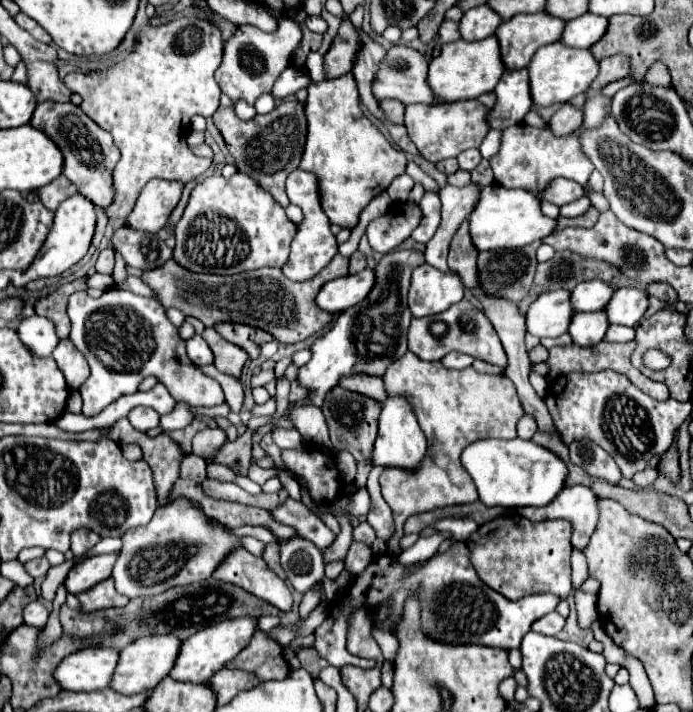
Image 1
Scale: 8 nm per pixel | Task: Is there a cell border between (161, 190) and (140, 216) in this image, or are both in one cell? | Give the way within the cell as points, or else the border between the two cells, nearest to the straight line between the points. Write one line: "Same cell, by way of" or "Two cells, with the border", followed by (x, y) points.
Same cell, by way of (152, 205)

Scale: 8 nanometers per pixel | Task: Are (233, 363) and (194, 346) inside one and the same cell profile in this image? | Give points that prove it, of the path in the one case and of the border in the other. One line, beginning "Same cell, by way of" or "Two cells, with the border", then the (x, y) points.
Two cells, with the border (202, 335), (203, 339), (207, 342), (207, 345), (209, 345), (211, 351), (213, 352), (214, 363)

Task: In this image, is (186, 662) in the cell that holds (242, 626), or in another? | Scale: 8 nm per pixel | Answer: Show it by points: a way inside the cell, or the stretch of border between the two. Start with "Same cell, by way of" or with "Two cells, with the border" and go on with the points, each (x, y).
Same cell, by way of (215, 645)

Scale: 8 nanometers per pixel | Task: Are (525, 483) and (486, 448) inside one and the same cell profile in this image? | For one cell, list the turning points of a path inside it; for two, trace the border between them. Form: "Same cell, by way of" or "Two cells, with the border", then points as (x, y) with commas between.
Same cell, by way of (506, 463)

